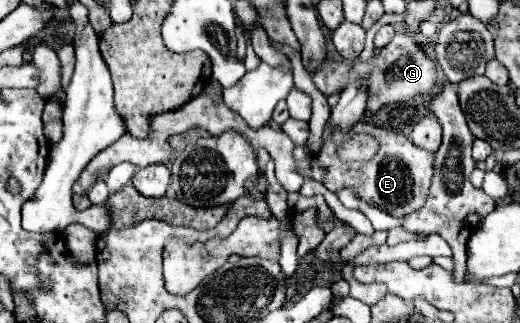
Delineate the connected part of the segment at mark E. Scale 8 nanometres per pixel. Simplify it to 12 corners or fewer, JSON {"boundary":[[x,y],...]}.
{"boundary":[[360,120],[378,138],[370,162],[342,164],[334,130],[316,154],[332,192],[352,188],[402,218],[428,196],[436,154]]}

